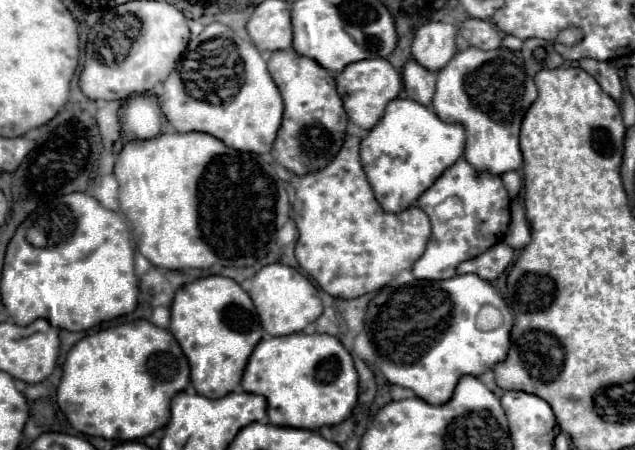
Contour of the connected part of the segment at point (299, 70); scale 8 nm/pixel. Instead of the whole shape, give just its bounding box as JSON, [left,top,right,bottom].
[268,48,348,174]

